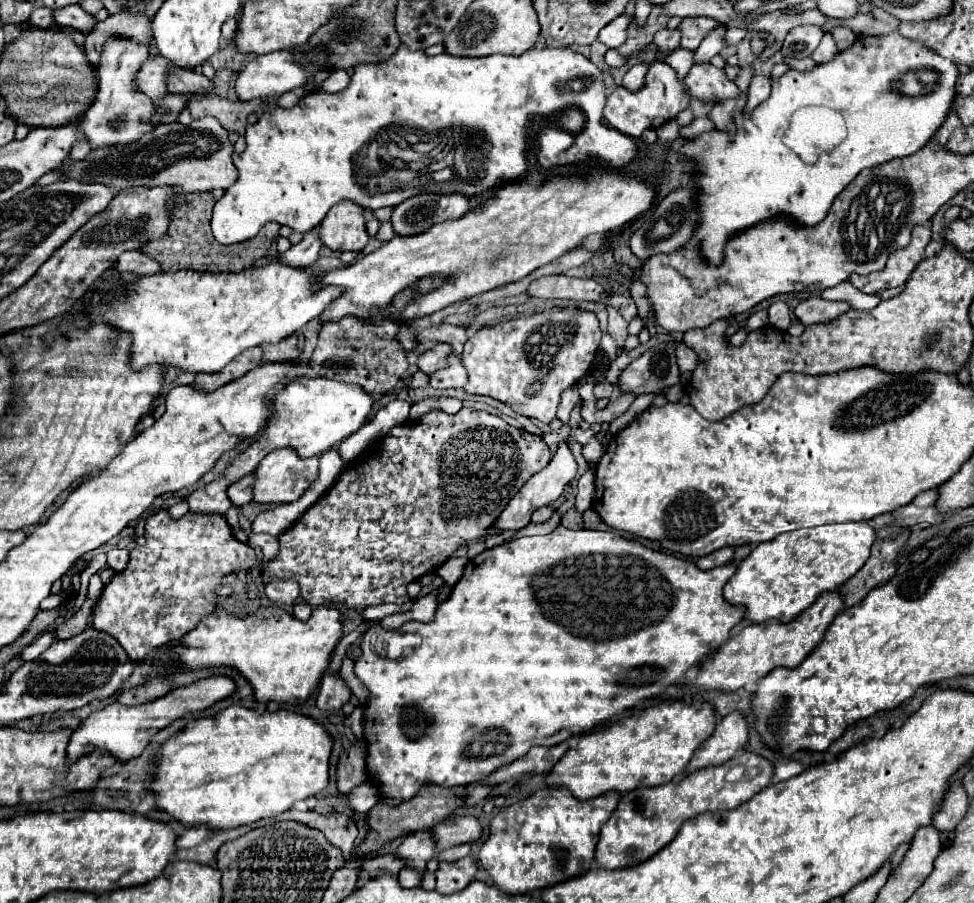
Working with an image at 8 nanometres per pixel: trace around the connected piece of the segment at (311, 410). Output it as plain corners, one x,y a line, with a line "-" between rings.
326,377
294,379
282,391
278,391
272,399
274,399
272,401
274,413
264,433
246,449
246,453
242,453
230,463
224,479
208,483
200,491
194,491
188,495
190,511
224,515
232,507
226,495
226,487
238,481
240,477
248,475
250,471
254,471
256,465
262,461
262,457
266,457
270,451
280,449
280,447
294,447
300,457
322,455
324,451
332,449
348,435
358,431
370,417
370,411
374,409
374,397
368,391
364,391
360,385
350,385
350,383
342,383
342,381
334,381

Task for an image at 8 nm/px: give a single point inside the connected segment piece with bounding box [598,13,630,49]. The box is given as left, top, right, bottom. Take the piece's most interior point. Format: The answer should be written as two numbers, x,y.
612,35

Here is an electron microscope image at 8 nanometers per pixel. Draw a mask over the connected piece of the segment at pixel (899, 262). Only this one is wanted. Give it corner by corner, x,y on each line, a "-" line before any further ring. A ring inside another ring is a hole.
916,225
912,229
910,245
892,253
882,271
876,271
876,273
870,273
870,275
852,273
850,283
864,293
876,293
880,289
904,285
908,281
912,269
924,259
924,249
930,243
930,239
932,239
932,229

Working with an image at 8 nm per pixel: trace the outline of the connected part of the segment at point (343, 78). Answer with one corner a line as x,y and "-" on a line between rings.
336,69
330,73
330,77
322,83
322,89
326,93
336,93
336,91
342,91
350,81
350,75
344,71
344,69

